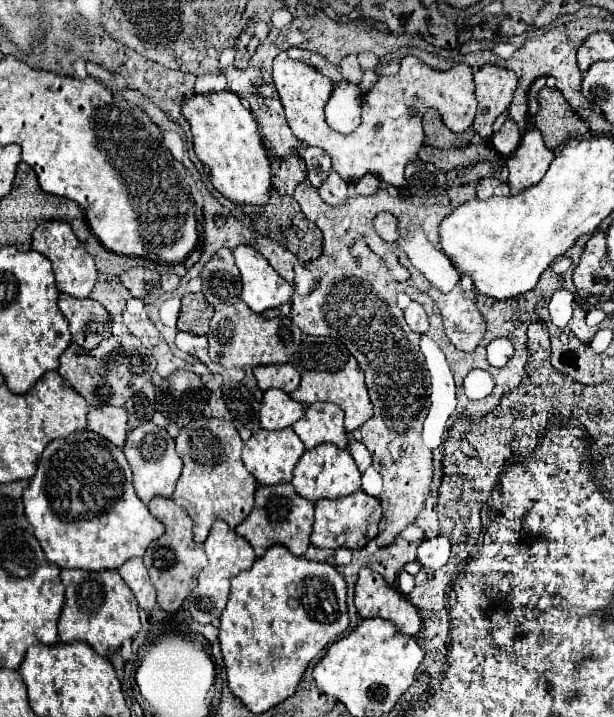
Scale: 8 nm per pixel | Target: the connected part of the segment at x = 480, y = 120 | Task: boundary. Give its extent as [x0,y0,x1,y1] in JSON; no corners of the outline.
[473,64,517,138]

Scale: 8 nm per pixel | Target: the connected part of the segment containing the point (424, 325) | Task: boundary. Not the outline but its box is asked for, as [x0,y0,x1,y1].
[405,302,429,334]

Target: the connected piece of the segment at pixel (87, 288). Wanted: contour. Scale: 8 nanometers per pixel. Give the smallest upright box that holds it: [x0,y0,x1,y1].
[33,220,97,298]

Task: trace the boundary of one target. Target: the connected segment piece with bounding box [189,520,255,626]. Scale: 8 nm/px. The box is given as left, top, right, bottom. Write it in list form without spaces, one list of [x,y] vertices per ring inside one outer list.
[[[215,520],[207,540],[203,542],[205,554],[209,564],[199,572],[199,582],[197,588],[191,592],[189,596],[189,612],[193,616],[195,622],[199,624],[219,624],[219,616],[227,604],[227,596],[229,596],[229,580],[233,576],[237,576],[241,570],[249,570],[255,562],[255,552],[251,548],[251,544],[237,536],[237,532],[233,528],[229,528],[223,520]]]

